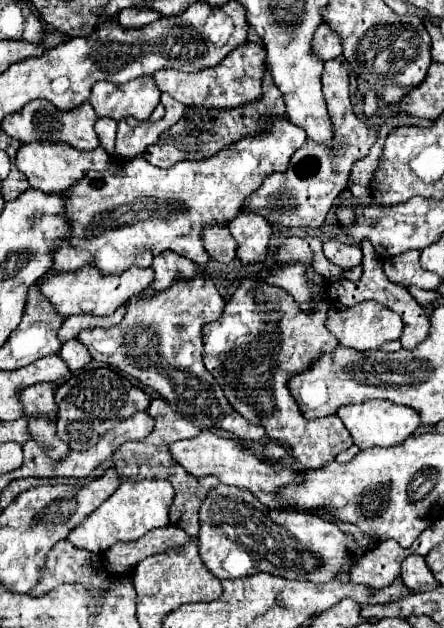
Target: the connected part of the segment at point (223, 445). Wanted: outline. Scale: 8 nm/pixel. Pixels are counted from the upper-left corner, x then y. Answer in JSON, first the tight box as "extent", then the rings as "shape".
{"extent":[170,429,296,509],"shape":[[[204,429],[200,435],[196,435],[192,439],[182,439],[182,441],[172,443],[170,445],[170,455],[190,475],[194,475],[194,477],[216,475],[220,479],[220,483],[248,489],[256,495],[256,499],[260,499],[260,503],[264,503],[268,507],[274,507],[274,509],[276,509],[276,499],[272,499],[272,491],[276,491],[276,487],[282,487],[284,483],[292,483],[292,479],[296,479],[296,469],[294,467],[284,467],[284,465],[278,465],[278,463],[262,461],[262,459],[254,457],[248,449],[244,449],[240,443],[236,443],[234,439],[218,437],[208,429]]]}

